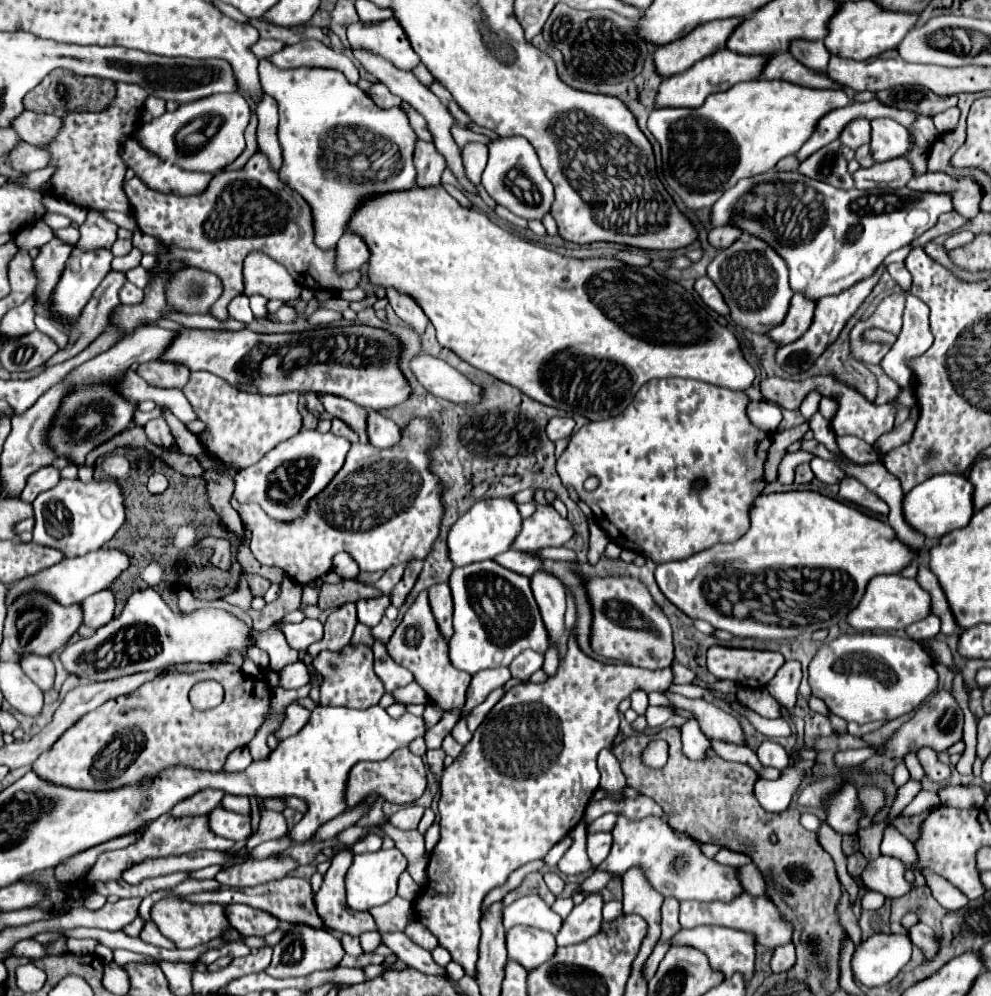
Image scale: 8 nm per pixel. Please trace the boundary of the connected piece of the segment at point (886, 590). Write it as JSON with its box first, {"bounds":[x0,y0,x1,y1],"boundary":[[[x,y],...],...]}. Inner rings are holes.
{"bounds":[846,575,930,631],"boundary":[[[878,575],[870,579],[862,601],[856,611],[848,615],[846,623],[856,631],[892,631],[904,629],[914,621],[924,619],[930,613],[930,595],[916,583],[916,579],[906,579],[902,575]]]}

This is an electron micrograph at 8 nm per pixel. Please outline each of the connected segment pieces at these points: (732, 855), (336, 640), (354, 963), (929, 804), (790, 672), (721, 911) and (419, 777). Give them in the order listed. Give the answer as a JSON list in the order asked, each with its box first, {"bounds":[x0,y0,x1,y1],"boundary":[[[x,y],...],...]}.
[{"bounds":[716,849,752,867],"boundary":[[[720,849],[720,853],[716,855],[716,861],[722,865],[734,865],[734,867],[744,867],[744,863],[752,863],[752,859],[748,859],[748,855],[740,855],[740,853],[728,851],[728,849]]]},{"bounds":[308,603,356,659],"boundary":[[[346,603],[344,607],[334,609],[324,623],[324,639],[308,647],[308,655],[314,659],[320,651],[340,651],[350,643],[352,631],[356,627],[356,607],[354,603]]]},{"bounds":[340,953,384,969],"boundary":[[[364,953],[364,955],[360,955],[360,957],[350,957],[350,955],[346,955],[346,957],[342,959],[342,963],[340,963],[340,965],[346,965],[346,967],[356,967],[356,969],[364,969],[364,967],[368,967],[368,965],[381,964],[384,960],[384,956],[370,955],[370,953]]]},{"bounds":[902,791,940,817],"boundary":[[[921,791],[913,799],[913,801],[902,811],[903,817],[914,814],[921,814],[925,811],[930,811],[935,807],[940,806],[940,798],[938,793],[931,791]]]},{"bounds":[766,660,802,709],"boundary":[[[796,660],[784,663],[778,673],[774,675],[774,679],[766,685],[766,689],[770,691],[770,695],[782,705],[792,709],[796,703],[796,693],[798,693],[798,685],[802,679],[802,666]]]},{"bounds":[680,893,792,949],"boundary":[[[742,893],[730,903],[698,903],[698,901],[680,901],[680,925],[682,927],[698,927],[698,925],[724,925],[736,931],[752,933],[756,943],[766,949],[776,949],[780,943],[792,943],[792,927],[784,923],[784,915],[780,915],[780,909],[764,897],[754,897],[748,893]]]},{"bounds":[346,747,426,807],"boundary":[[[402,747],[400,751],[394,751],[384,761],[364,761],[356,763],[352,767],[348,777],[348,791],[346,791],[346,803],[348,807],[354,807],[370,793],[378,793],[384,801],[396,803],[396,805],[408,805],[422,797],[426,789],[426,767],[418,755],[414,755],[408,747]]]}]

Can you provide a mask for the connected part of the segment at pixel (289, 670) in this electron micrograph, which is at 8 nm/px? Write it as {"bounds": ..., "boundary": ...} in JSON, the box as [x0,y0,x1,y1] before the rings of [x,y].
{"bounds":[280,661,308,689],"boundary":[[[296,661],[280,671],[280,687],[284,689],[298,689],[308,683],[308,669],[302,661]]]}

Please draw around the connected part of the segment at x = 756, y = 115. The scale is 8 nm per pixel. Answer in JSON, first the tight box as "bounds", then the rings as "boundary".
{"bounds":[648,81,850,211],"boundary":[[[744,81],[736,83],[728,91],[710,95],[706,103],[698,109],[654,109],[648,119],[648,129],[656,137],[662,149],[662,171],[664,171],[664,187],[674,191],[690,211],[710,209],[720,195],[738,183],[738,179],[754,177],[774,169],[776,163],[786,157],[798,153],[798,149],[812,135],[816,121],[834,107],[846,107],[850,97],[844,89],[808,89],[788,81]]]}

